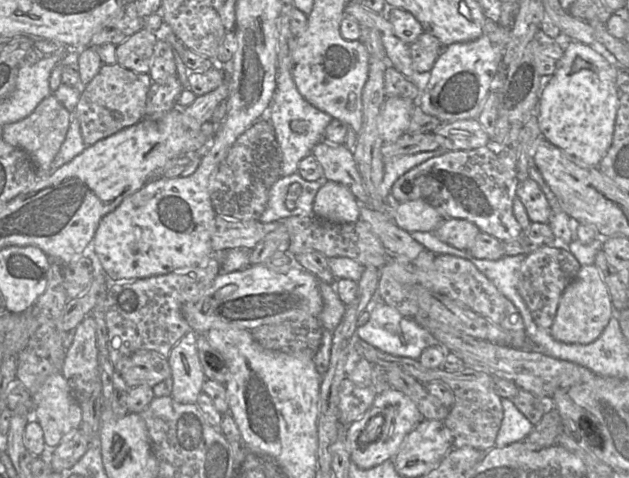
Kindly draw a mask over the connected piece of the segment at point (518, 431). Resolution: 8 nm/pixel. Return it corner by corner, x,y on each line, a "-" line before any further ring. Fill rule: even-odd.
502,398
503,420
498,431
495,447
503,448
524,440
534,429
534,425
517,409
512,400

